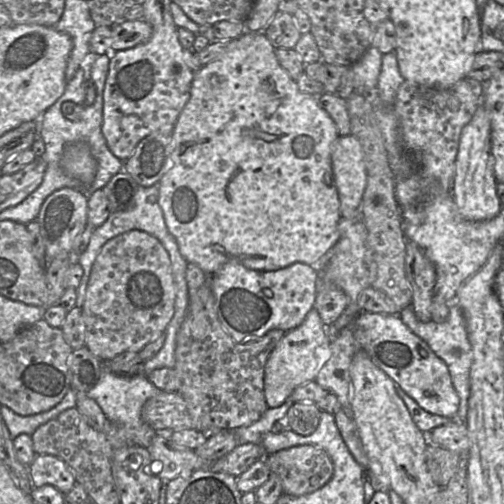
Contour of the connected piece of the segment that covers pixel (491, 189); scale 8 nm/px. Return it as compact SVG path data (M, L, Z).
M481 104L471 121L461 131L458 152L455 160L452 197L459 214L466 220L486 221L498 215L502 205L496 193L496 179L493 171L494 157L490 144L490 120L484 105Z

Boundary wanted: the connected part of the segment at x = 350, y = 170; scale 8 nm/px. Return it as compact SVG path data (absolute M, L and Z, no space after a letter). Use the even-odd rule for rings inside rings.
M353 135L339 136L333 144L332 169L340 202L341 218L359 216L367 174L364 152Z

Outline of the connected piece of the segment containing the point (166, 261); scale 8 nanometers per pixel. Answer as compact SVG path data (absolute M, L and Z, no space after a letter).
M137 229L117 235L103 245L92 266L83 304L85 346L101 361L126 351L139 353L167 329L175 299L171 260L162 243Z

